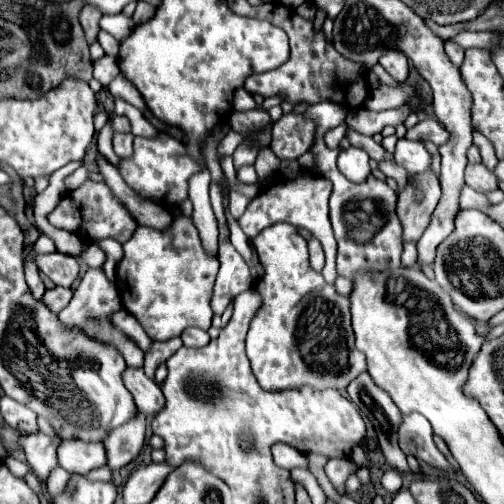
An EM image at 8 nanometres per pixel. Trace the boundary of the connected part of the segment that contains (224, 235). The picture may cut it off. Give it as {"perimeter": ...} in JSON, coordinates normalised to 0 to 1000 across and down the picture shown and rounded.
{"perimeter":[[[429,365],[417,369],[417,401],[421,401],[421,417],[433,437],[433,456],[437,456],[437,496],[433,496],[437,540],[433,540],[425,583],[421,583],[421,615],[425,623],[440,623],[448,607],[472,583],[488,579],[500,567],[500,548],[496,548],[492,524],[456,484],[456,460],[452,460],[444,413],[440,413],[440,385]]]}

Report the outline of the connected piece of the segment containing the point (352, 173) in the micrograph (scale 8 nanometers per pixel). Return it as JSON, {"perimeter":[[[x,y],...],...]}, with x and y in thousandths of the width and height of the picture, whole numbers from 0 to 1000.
{"perimeter":[[[694,290],[690,298],[679,298],[671,310],[671,333],[675,341],[698,357],[698,361],[718,361],[734,345],[734,313],[722,298]]]}

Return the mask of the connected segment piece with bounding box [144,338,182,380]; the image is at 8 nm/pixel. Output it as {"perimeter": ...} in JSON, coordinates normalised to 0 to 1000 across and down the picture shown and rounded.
{"perimeter":[[[337,671],[329,679],[302,679],[298,694],[290,698],[290,714],[286,714],[286,738],[290,738],[290,746],[306,754],[306,738],[313,730],[313,722],[329,718],[357,687],[361,687],[357,671]]]}

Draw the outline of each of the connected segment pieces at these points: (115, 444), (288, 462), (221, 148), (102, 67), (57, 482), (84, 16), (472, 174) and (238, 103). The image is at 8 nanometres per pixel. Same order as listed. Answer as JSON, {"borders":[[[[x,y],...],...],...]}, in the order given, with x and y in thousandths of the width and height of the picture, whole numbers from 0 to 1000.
{"borders":[[[[282,817],[270,825],[270,833],[258,833],[254,841],[222,853],[202,873],[214,905],[210,925],[222,933],[238,933],[254,925],[262,913],[270,913],[278,893],[286,889],[286,857],[290,857],[290,841]]],[[[544,881],[540,901],[544,901],[548,925],[556,925],[556,929],[567,929],[567,933],[611,929],[611,909],[571,881]]],[[[452,262],[433,286],[433,310],[448,310],[448,306],[456,310],[476,286],[484,286],[484,270],[472,262]]],[[[202,111],[198,119],[187,123],[187,155],[190,155],[202,171],[214,171],[234,147],[238,147],[238,135],[230,135],[230,119],[226,119],[226,115]]],[[[107,929],[99,940],[95,940],[95,948],[91,948],[91,968],[95,968],[95,976],[99,976],[99,984],[111,984],[111,980],[119,980],[123,976],[123,968],[127,968],[127,960],[135,956],[135,937],[127,937],[127,929]]],[[[179,8],[167,12],[167,20],[159,28],[159,48],[163,48],[167,63],[171,63],[175,87],[183,87],[190,79],[190,71],[194,71],[194,60],[198,60],[194,44],[198,44],[198,36],[202,36],[202,24],[194,16],[187,16]]],[[[929,325],[925,329],[925,365],[944,381],[976,381],[988,373],[988,353],[960,325]]],[[[472,175],[464,183],[464,214],[468,218],[500,218],[504,210],[508,210],[508,202],[504,202],[496,183],[488,183],[484,175]]]]}

